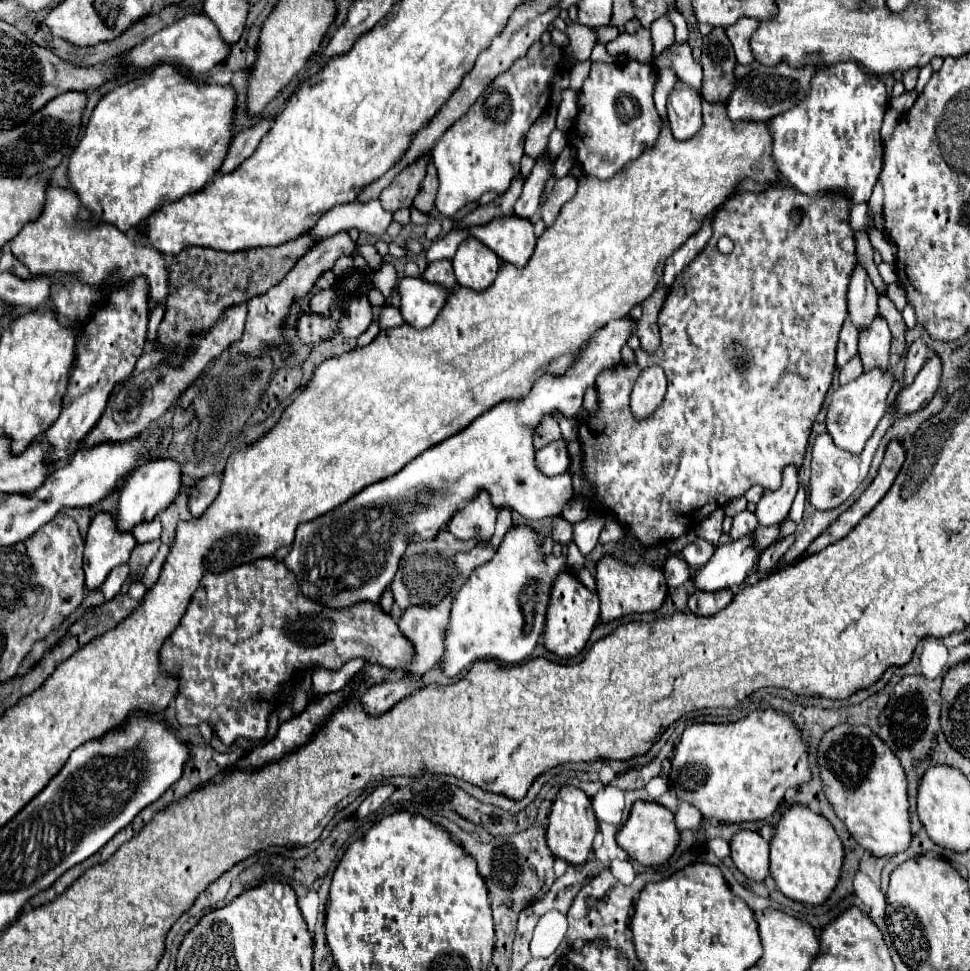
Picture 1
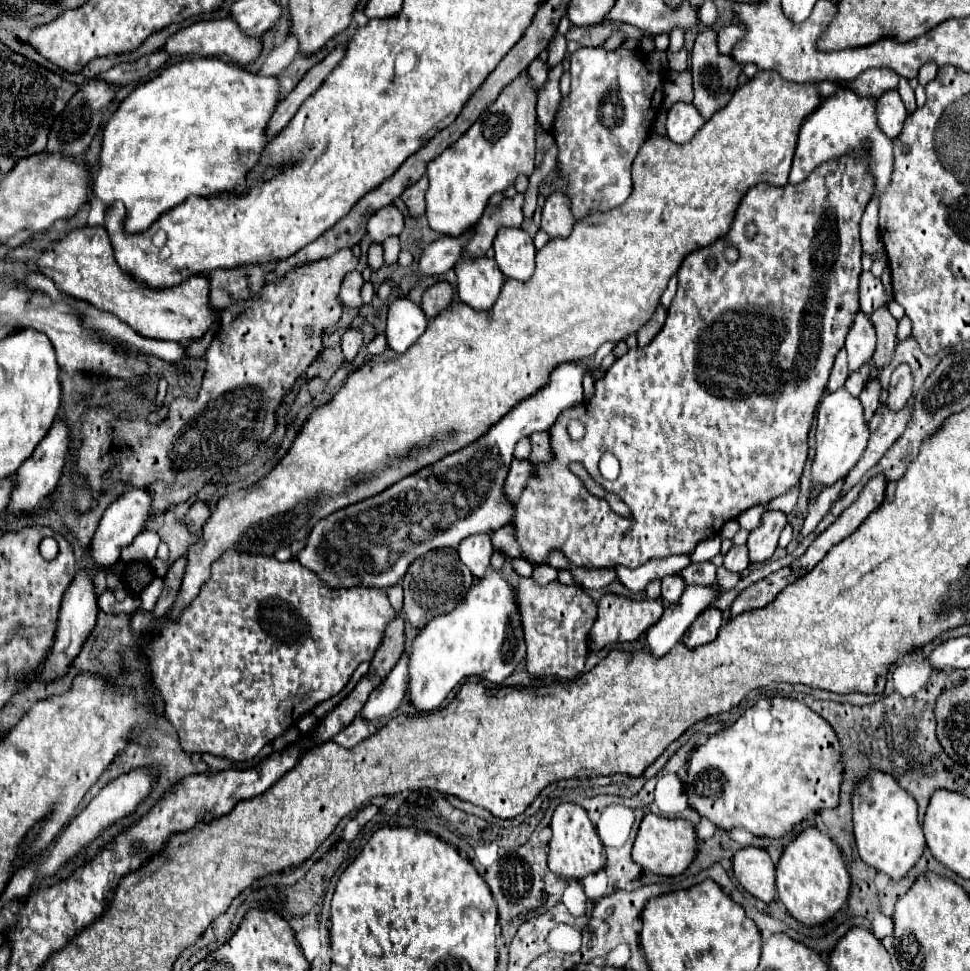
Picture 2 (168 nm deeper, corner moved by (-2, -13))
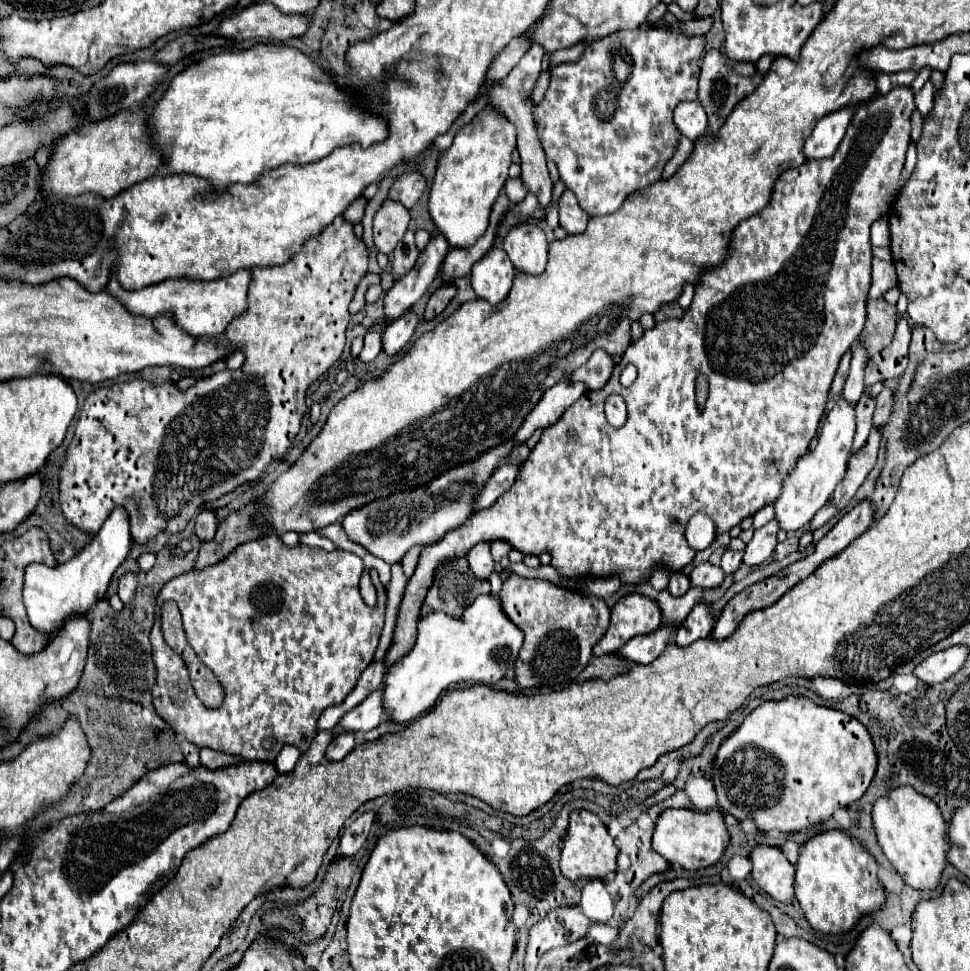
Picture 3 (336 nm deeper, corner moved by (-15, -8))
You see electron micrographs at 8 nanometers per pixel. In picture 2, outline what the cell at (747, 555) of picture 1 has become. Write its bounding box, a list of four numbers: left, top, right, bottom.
[646,585,720,657]

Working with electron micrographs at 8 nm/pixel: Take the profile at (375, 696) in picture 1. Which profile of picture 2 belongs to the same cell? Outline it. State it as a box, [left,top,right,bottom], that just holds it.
[332,719,370,747]

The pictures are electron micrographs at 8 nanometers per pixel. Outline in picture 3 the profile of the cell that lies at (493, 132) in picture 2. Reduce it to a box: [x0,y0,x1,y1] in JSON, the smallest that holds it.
[429,108,515,248]

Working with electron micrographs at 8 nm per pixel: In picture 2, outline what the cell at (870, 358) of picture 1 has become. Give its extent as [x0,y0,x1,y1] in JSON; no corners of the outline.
[860,379,882,421]

